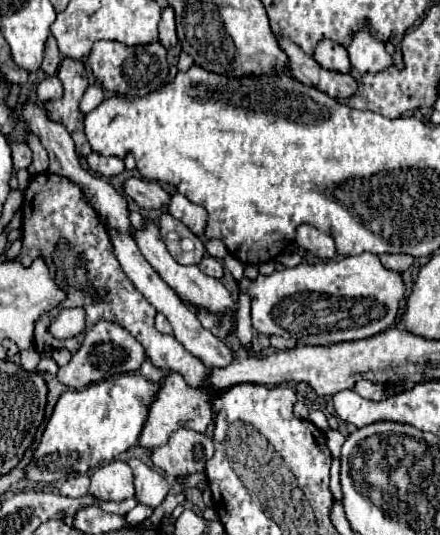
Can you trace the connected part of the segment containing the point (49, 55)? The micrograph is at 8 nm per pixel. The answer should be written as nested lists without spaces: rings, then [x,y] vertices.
[[[49,36],[49,38],[47,38],[47,44],[45,44],[45,58],[43,58],[41,70],[43,70],[47,76],[53,76],[53,74],[57,72],[59,64],[61,64],[61,54],[59,54],[59,50],[57,50],[57,42],[55,42],[53,36]]]

